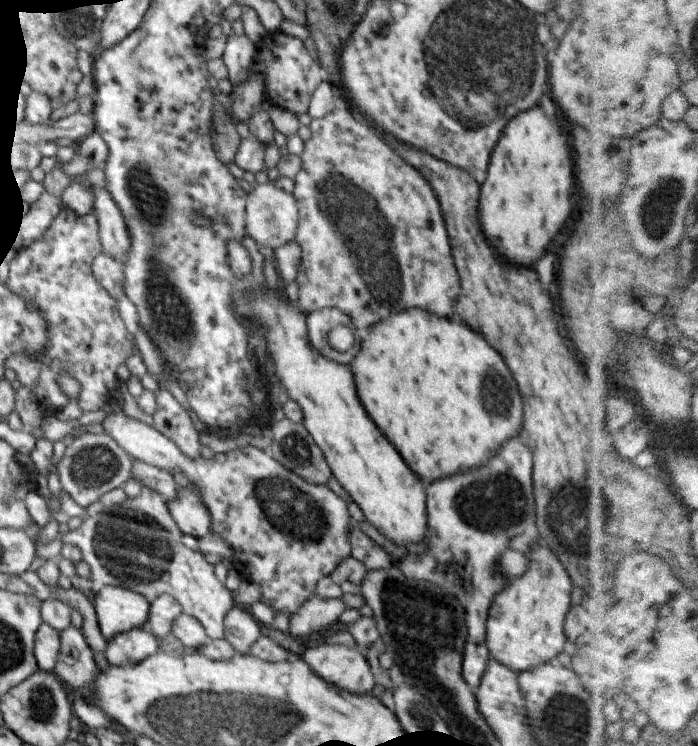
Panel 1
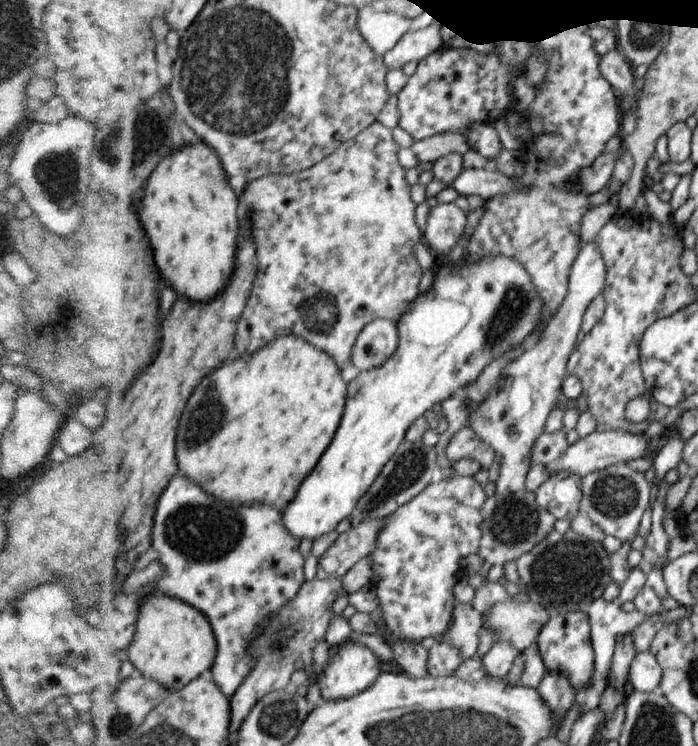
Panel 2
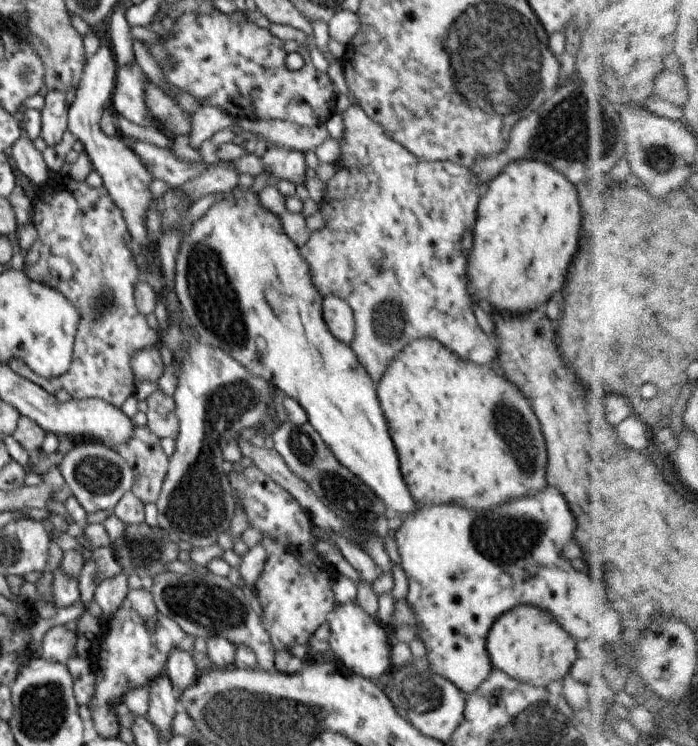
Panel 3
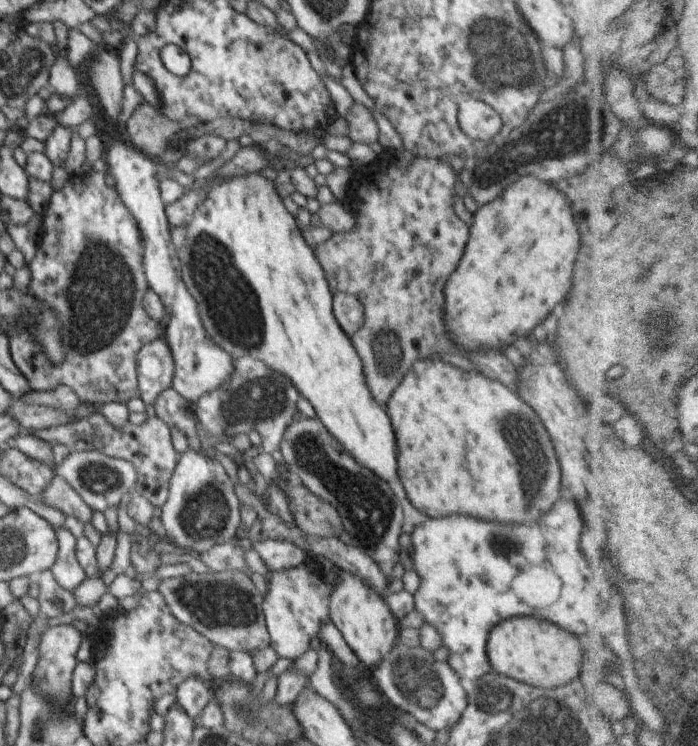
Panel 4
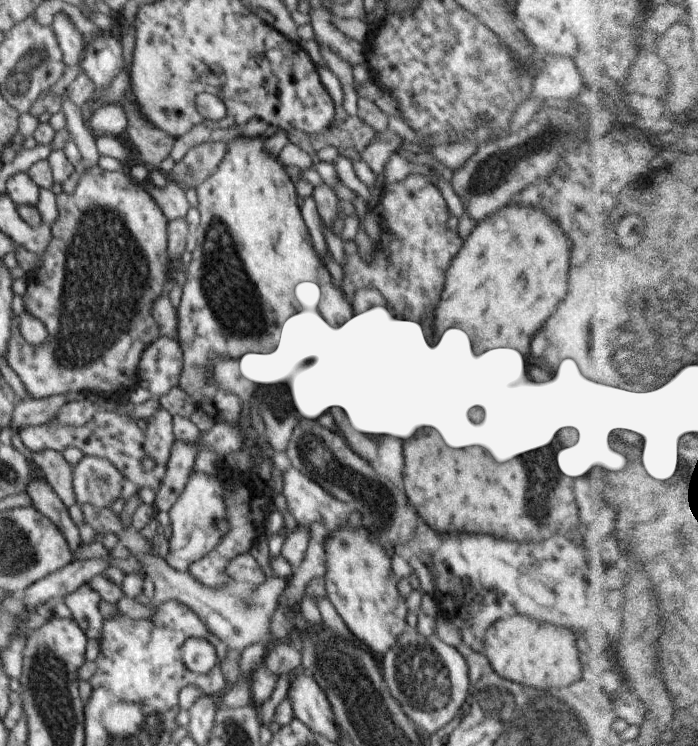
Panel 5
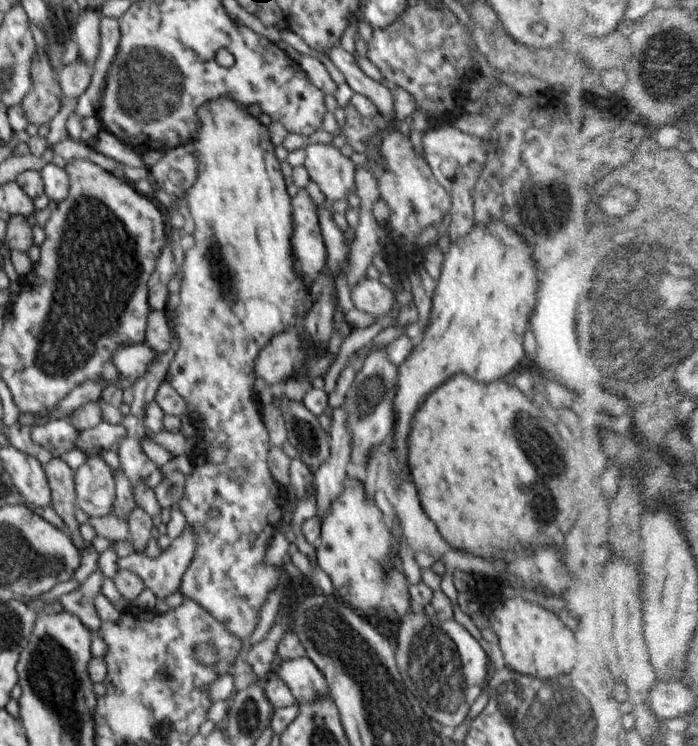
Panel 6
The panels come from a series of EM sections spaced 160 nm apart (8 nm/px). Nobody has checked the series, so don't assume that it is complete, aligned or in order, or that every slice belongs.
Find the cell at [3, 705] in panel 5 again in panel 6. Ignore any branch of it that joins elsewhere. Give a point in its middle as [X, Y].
[0, 630]

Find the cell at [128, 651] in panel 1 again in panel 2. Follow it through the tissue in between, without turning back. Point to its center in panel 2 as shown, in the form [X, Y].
[558, 694]

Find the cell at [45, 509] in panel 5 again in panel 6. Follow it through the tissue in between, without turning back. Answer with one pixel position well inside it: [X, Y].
[29, 474]

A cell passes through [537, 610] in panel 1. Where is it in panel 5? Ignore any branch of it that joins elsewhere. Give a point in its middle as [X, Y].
[538, 655]

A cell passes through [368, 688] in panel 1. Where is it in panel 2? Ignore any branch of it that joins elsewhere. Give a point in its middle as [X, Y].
[352, 668]

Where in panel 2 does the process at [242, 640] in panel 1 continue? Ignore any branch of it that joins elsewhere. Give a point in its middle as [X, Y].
[463, 633]

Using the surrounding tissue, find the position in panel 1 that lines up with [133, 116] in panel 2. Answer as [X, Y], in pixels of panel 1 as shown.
[589, 110]

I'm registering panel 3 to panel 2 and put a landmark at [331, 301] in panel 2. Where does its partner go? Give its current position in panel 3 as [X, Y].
[384, 287]

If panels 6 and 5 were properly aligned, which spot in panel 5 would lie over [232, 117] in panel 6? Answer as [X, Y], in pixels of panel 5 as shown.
[253, 119]

